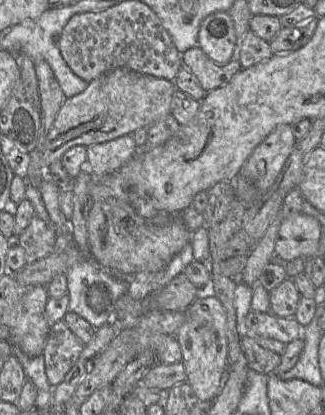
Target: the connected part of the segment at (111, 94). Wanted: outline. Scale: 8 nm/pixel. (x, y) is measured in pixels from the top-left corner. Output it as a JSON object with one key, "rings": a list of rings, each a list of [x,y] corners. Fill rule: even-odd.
{"rings":[[[116,68],[90,81],[87,88],[80,94],[70,98],[65,97],[44,143],[44,152],[41,158],[41,169],[44,170],[44,176],[48,166],[61,160],[62,155],[73,146],[88,147],[107,142],[131,134],[139,128],[147,128],[164,116],[171,114],[171,101],[175,90],[174,80],[158,78],[126,68]]]}

